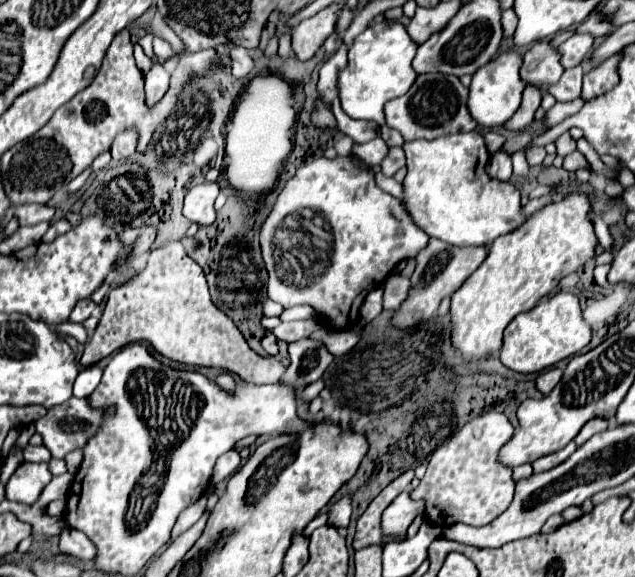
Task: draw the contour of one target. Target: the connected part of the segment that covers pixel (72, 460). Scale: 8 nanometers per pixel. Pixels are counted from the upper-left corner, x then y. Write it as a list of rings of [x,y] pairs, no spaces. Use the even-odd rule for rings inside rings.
[[[75,449],[74,451],[68,453],[65,457],[67,470],[70,473],[76,474],[82,460],[83,460],[82,450]]]

